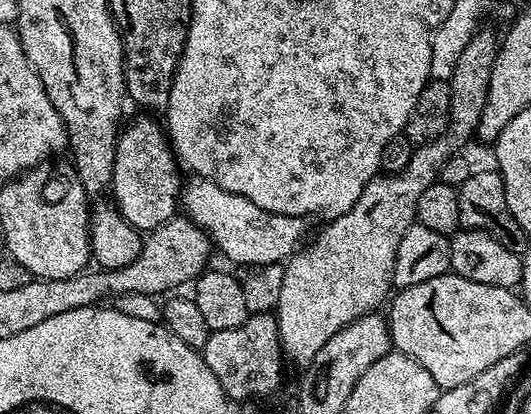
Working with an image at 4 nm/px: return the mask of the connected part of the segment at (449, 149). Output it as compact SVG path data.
M488 30L482 31L473 37L473 41L459 56L459 62L453 71L453 77L447 81L451 102L449 103L450 121L443 134L430 138L424 144L418 144L411 154L411 162L402 172L378 174L359 194L359 202L347 210L347 214L334 216L329 224L309 245L298 247L284 261L285 273L283 274L283 287L279 294L279 302L275 309L277 329L281 339L281 350L286 361L293 364L307 366L327 346L327 338L339 334L343 326L355 322L360 316L369 312L377 312L380 304L386 303L393 283L393 267L395 254L399 251L399 242L403 234L417 219L417 203L427 186L438 183L439 173L443 162L458 151L461 140L472 137L477 131L477 123L483 114L483 106L487 104L487 86L491 82L491 66L497 57L499 47L498 37L493 37Z

